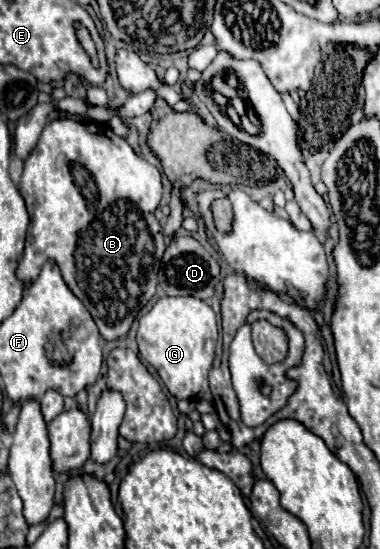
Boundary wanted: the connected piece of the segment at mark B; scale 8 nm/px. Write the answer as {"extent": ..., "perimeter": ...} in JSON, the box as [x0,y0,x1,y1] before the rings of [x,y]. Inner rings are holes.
{"extent":[18,119,166,341],"perimeter":[[[56,119],[44,127],[36,147],[24,161],[20,193],[30,215],[26,247],[18,265],[20,281],[36,279],[44,261],[54,259],[66,285],[92,313],[100,335],[108,341],[126,337],[138,311],[156,293],[156,275],[166,249],[162,227],[154,215],[162,197],[160,171],[138,157],[126,139],[112,133],[106,123]]]}

